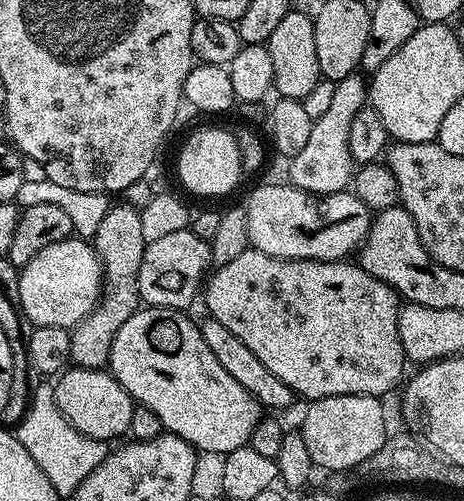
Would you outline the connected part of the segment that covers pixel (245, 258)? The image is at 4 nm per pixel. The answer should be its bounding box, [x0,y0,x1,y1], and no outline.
[203,248,407,400]

